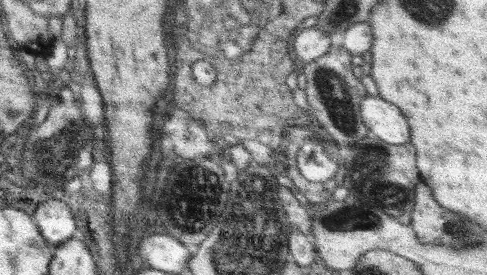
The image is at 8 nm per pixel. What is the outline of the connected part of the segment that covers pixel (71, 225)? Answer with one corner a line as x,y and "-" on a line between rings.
61,195
51,196
44,203
40,203
33,217
49,245
56,247
76,236
74,216

